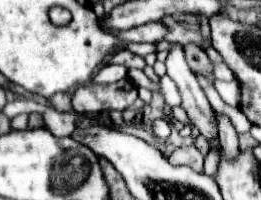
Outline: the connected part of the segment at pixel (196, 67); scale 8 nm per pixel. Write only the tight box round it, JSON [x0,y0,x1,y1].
[182,42,214,82]

